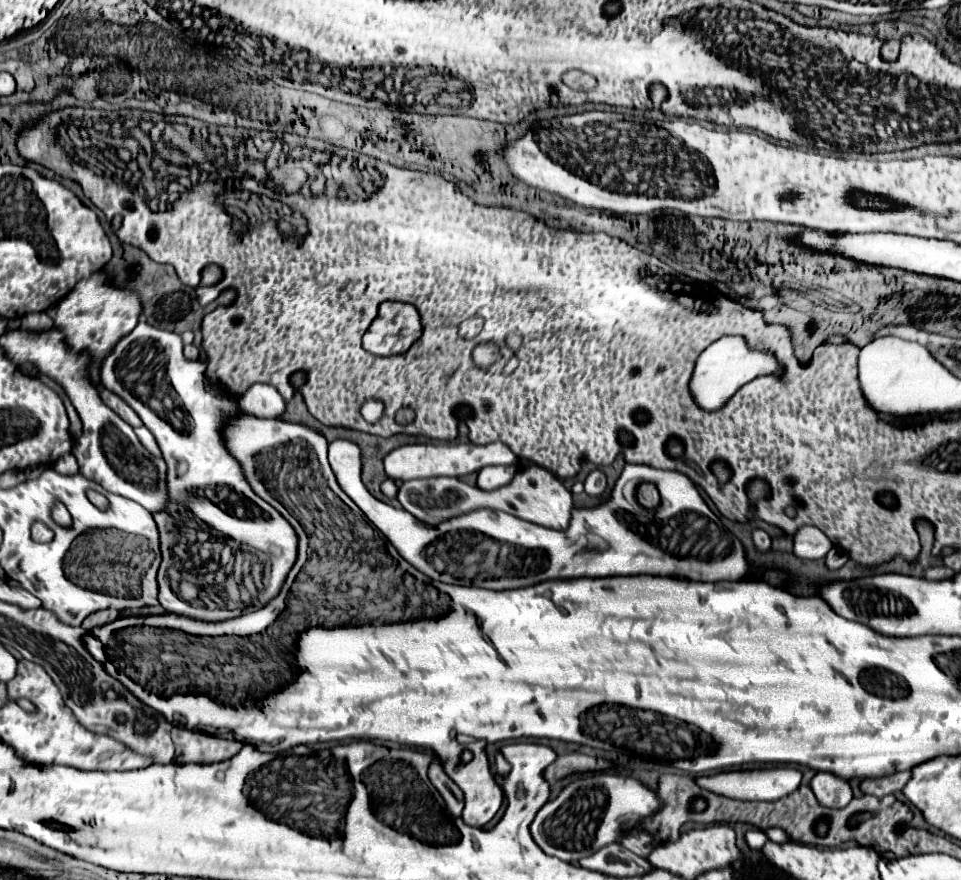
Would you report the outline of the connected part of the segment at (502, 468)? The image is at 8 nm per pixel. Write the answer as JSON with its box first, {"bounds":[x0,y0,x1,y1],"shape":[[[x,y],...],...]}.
{"bounds":[478,465,518,489],"shape":[[[496,465],[496,467],[484,467],[478,471],[478,487],[488,489],[488,487],[500,487],[512,481],[516,475],[518,467],[516,465]]]}

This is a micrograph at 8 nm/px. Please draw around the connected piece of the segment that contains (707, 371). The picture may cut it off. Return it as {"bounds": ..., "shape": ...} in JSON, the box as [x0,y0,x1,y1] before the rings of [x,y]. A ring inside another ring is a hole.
{"bounds":[690,335,782,411],"shape":[[[728,335],[728,337],[714,341],[698,357],[694,377],[690,381],[690,391],[700,407],[704,407],[706,411],[714,411],[714,409],[720,409],[720,405],[724,405],[734,395],[734,391],[738,391],[744,383],[748,383],[760,375],[768,375],[768,373],[780,375],[780,371],[782,371],[782,367],[776,361],[776,357],[772,357],[770,353],[752,351],[752,349],[748,349],[748,345],[744,343],[742,337]]]}

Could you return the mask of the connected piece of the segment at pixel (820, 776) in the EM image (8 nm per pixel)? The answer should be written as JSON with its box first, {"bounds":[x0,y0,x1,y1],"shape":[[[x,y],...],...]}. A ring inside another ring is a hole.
{"bounds":[810,771,852,809],"shape":[[[818,771],[810,783],[812,791],[816,791],[816,799],[822,805],[840,809],[850,803],[852,799],[852,787],[846,779],[840,779],[838,775],[832,775],[828,771]]]}

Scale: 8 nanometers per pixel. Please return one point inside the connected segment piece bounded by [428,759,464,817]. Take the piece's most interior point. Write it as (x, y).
(450, 792)

